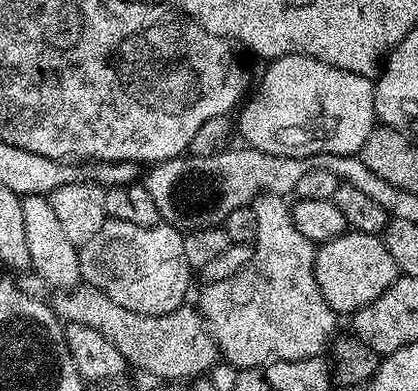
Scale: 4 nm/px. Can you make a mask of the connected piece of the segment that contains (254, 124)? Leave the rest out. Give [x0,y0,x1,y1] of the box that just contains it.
[238,54,378,158]

